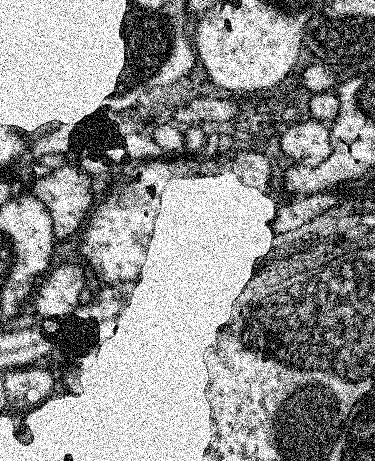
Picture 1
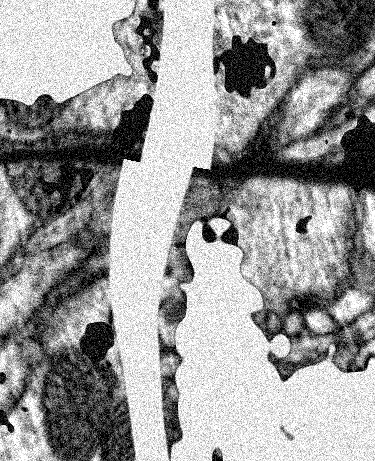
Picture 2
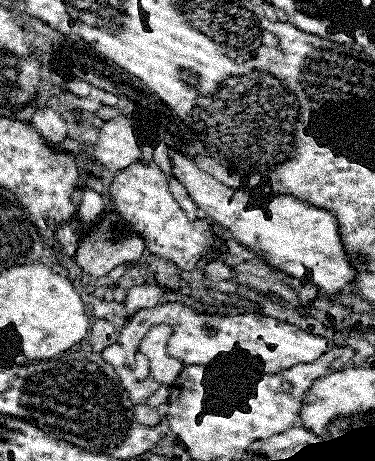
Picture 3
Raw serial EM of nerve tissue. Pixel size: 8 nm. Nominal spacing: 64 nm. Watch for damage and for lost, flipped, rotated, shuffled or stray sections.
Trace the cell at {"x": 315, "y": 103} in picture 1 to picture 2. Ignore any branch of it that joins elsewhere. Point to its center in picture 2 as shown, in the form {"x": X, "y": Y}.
{"x": 171, "y": 365}

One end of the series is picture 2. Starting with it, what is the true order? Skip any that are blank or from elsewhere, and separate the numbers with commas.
2, 1, 3

